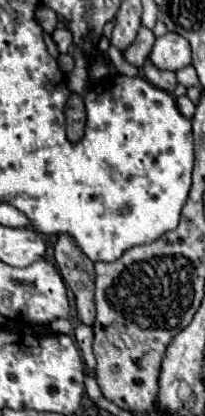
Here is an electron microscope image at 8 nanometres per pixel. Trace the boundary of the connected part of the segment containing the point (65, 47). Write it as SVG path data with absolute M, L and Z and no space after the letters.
M57 27L55 31L53 31L53 41L55 41L55 45L57 45L57 49L59 49L59 53L69 53L71 51L71 33L65 29L65 27Z

